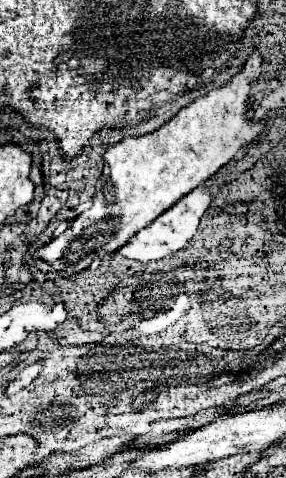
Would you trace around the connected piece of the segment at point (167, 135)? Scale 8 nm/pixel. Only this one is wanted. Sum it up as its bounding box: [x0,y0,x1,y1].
[34,52,262,278]

